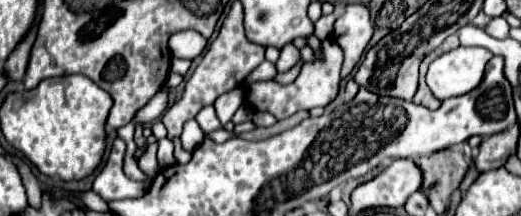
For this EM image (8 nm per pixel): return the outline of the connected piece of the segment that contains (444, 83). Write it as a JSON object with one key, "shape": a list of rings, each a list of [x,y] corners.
{"shape":[[[458,46],[452,52],[438,56],[426,74],[426,82],[432,94],[440,100],[450,96],[462,96],[474,90],[482,82],[490,52],[484,48]]]}

